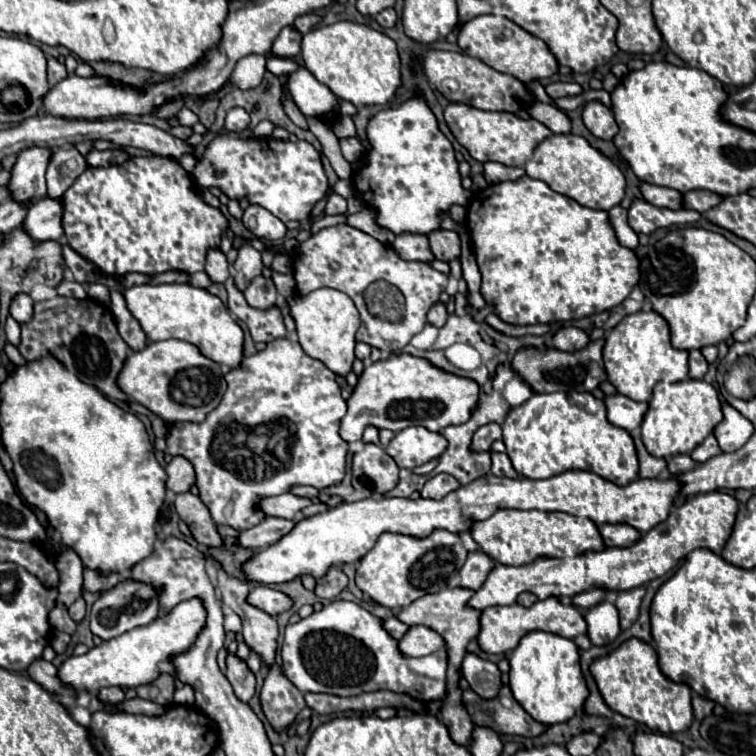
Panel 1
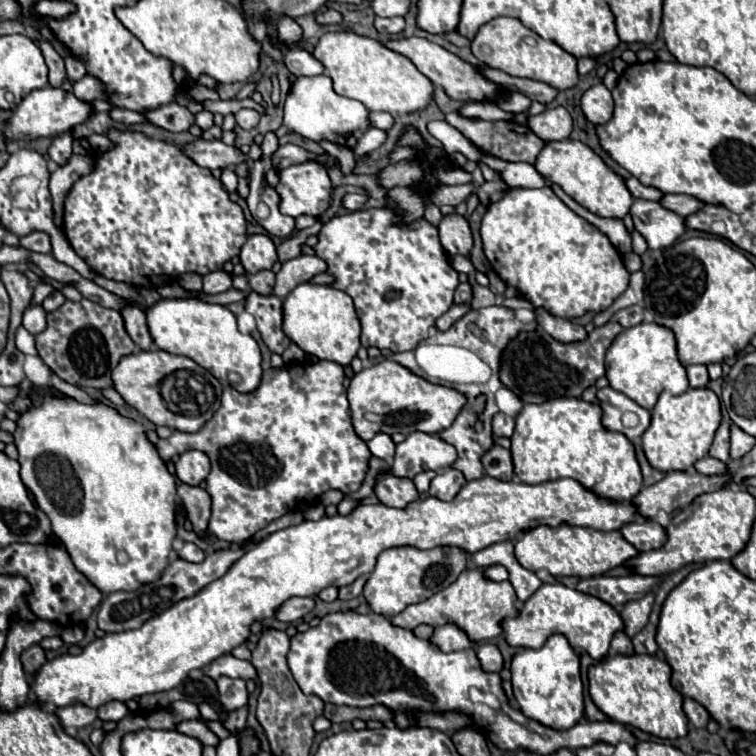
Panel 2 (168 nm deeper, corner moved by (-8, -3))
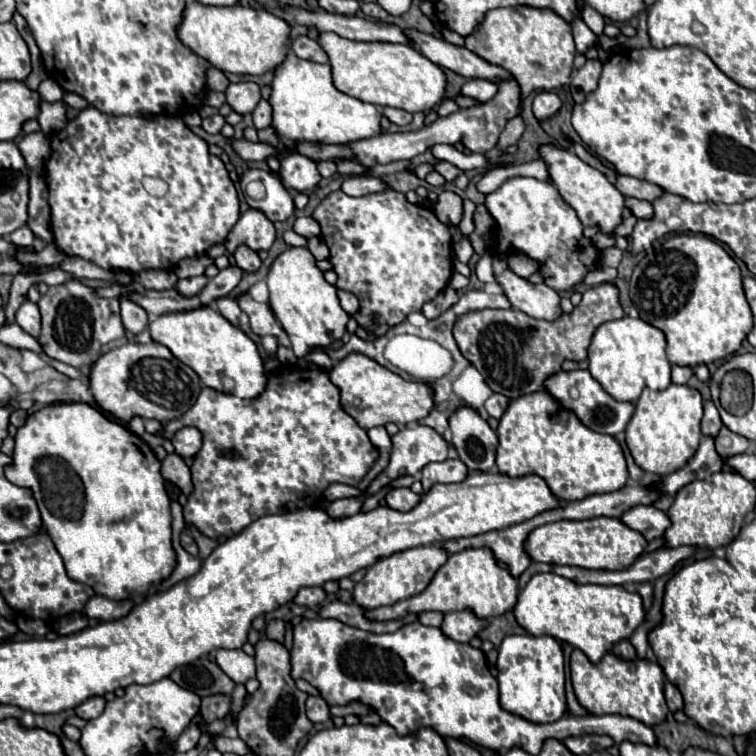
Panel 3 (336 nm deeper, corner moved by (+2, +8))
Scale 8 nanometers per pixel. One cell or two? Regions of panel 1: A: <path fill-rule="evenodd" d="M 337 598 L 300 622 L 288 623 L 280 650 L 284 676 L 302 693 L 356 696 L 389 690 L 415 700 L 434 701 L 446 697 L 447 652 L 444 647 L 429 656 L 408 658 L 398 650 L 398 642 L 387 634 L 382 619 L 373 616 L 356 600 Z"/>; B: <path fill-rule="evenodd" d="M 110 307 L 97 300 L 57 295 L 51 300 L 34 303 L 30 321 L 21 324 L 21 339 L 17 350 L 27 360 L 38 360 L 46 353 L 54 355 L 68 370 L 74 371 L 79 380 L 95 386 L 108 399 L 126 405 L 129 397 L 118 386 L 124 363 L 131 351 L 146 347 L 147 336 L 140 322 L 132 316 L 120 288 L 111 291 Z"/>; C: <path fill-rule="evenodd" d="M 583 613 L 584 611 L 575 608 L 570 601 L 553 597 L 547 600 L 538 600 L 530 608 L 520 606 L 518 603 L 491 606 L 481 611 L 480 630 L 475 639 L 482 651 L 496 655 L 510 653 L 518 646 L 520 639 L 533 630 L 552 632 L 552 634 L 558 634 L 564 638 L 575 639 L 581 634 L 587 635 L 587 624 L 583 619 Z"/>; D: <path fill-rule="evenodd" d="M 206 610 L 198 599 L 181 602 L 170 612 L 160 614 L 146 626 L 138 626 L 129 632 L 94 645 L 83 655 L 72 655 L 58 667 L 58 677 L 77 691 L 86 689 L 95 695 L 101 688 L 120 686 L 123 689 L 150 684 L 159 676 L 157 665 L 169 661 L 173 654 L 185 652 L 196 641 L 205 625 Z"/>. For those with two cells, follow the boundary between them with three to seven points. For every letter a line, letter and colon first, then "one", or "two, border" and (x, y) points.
A: one
B: two, border (110, 307), (117, 332), (130, 351)
C: one
D: one

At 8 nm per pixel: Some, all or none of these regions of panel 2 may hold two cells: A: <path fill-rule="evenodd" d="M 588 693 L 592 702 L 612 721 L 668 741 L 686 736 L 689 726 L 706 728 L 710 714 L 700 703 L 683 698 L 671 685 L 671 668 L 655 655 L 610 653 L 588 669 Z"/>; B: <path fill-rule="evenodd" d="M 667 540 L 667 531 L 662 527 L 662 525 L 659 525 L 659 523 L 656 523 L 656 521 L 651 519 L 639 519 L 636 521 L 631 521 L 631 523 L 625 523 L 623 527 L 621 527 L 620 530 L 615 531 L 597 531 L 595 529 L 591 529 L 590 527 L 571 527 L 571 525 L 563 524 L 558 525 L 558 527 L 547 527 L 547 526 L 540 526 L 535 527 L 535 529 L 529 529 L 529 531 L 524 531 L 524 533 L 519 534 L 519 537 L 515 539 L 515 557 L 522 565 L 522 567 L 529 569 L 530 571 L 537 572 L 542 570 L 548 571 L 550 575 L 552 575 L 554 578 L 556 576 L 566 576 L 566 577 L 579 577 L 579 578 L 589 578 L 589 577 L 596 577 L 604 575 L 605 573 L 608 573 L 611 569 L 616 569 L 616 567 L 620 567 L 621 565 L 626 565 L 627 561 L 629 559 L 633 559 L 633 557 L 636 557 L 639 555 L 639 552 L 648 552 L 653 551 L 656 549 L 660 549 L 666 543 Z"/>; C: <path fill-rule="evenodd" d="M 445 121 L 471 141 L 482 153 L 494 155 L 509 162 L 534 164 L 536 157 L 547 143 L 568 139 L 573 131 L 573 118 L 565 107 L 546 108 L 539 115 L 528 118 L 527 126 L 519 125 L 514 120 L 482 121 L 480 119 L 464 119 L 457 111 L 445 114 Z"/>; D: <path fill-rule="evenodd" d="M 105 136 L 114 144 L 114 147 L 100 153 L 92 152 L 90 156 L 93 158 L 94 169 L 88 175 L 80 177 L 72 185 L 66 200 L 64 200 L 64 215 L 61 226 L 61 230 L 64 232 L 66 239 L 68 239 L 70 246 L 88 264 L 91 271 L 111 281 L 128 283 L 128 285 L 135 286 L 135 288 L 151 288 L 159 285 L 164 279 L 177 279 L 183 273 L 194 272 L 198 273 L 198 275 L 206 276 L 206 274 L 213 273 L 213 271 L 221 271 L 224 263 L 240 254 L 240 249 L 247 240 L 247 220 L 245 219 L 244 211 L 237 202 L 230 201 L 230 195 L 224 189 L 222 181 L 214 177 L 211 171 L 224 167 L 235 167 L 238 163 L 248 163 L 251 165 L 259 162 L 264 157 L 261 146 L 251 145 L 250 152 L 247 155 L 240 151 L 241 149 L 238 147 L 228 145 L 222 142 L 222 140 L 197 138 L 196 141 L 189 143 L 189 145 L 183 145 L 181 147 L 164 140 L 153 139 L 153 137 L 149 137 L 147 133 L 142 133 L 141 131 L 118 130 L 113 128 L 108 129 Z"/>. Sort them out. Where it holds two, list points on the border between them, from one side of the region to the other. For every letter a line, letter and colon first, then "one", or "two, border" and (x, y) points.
A: two, border (683, 698), (682, 709), (686, 720), (690, 724)
B: two, border (619, 530), (628, 541), (638, 552)
C: two, border (526, 126), (543, 141), (547, 142)
D: two, border (182, 147), (194, 161), (211, 170)

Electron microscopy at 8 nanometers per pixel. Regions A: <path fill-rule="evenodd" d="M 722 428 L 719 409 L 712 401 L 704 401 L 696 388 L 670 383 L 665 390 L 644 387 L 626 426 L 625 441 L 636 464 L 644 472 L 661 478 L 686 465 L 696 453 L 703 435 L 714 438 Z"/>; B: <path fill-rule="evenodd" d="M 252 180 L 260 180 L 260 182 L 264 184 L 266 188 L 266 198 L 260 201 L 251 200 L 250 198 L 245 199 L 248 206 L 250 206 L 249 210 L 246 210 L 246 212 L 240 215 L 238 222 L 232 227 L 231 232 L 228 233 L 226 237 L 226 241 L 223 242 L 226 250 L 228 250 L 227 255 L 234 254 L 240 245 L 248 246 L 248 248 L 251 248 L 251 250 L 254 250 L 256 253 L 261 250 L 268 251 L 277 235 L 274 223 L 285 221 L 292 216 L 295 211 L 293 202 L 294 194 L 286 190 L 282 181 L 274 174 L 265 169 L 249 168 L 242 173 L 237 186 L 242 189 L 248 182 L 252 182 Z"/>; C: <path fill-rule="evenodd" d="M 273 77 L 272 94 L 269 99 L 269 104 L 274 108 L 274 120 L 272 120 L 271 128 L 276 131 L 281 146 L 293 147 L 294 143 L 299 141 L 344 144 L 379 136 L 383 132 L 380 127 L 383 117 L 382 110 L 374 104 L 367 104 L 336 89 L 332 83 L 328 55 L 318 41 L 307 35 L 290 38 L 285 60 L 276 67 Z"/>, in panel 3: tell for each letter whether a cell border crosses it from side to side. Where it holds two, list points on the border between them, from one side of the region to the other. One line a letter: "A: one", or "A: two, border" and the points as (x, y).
A: two, border (704, 401), (702, 403), (700, 421), (700, 431), (703, 434)
B: two, border (250, 208), (253, 207), (261, 211), (273, 223)
C: two, border (288, 50), (302, 59), (328, 63)

